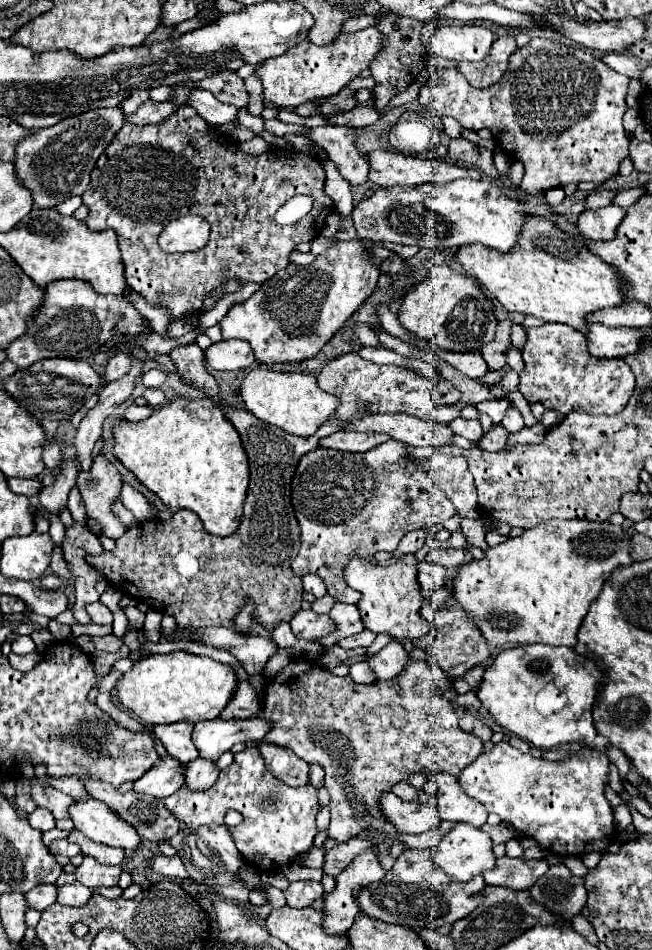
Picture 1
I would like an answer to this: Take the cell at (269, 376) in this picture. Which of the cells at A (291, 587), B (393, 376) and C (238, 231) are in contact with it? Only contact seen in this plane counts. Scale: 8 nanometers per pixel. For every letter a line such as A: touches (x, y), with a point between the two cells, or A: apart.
A: touches (275, 425)
B: touches (330, 394)
C: apart

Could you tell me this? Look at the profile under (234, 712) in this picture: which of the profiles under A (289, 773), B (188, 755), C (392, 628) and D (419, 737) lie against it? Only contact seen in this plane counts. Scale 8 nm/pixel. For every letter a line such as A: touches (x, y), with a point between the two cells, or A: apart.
A: apart
B: apart
C: apart
D: touches (261, 706)

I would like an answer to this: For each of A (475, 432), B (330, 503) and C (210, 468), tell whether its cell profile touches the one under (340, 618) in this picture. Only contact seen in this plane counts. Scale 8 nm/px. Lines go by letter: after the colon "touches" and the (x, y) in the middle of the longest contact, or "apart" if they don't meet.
A: apart
B: touches (346, 602)
C: apart

